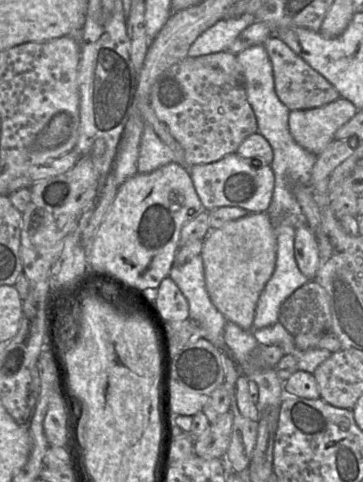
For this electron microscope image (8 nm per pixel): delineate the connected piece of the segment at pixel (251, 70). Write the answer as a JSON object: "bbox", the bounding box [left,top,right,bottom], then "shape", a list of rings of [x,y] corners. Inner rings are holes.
{"bbox":[236,44,317,228],"shape":[[[263,44],[251,46],[236,56],[243,69],[247,100],[256,116],[258,132],[266,138],[273,150],[273,160],[270,167],[275,176],[275,185],[266,213],[272,220],[274,227],[279,220],[289,219],[292,220],[292,226],[295,228],[298,223],[302,223],[303,214],[293,195],[293,187],[296,184],[310,185],[317,155],[301,147],[289,131],[290,110],[279,100],[275,92],[272,63]]]}

